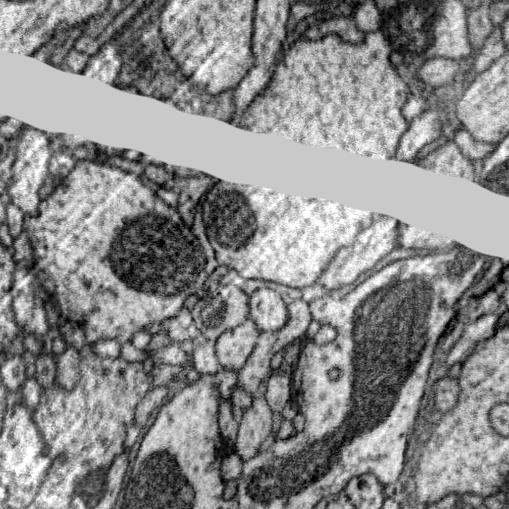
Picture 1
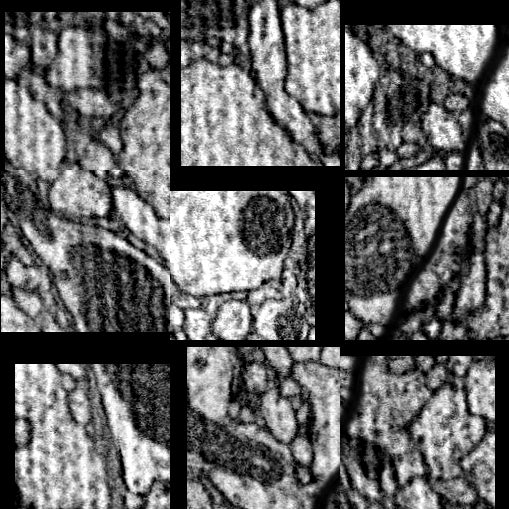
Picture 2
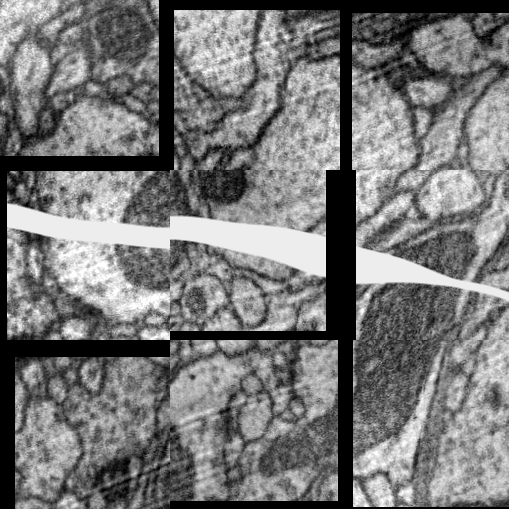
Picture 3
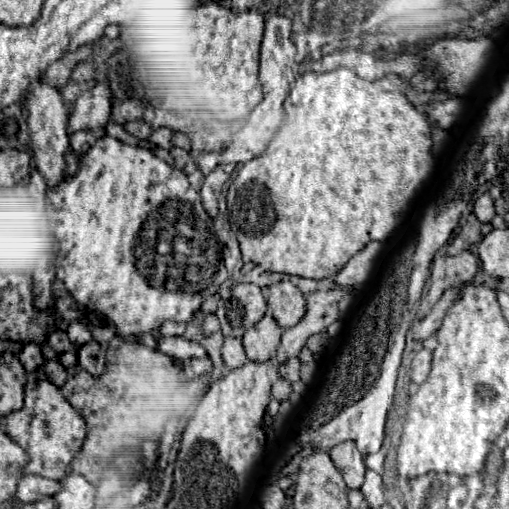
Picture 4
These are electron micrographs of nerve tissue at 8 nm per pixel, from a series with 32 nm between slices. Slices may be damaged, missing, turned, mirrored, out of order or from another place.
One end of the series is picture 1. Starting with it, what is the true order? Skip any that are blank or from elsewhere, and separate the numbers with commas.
1, 2, 4, 3

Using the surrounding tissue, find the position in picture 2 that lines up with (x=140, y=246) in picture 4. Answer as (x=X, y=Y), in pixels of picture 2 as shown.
(x=408, y=249)

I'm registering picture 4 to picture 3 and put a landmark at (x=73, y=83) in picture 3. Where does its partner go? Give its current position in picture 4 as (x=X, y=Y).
(x=90, y=123)

